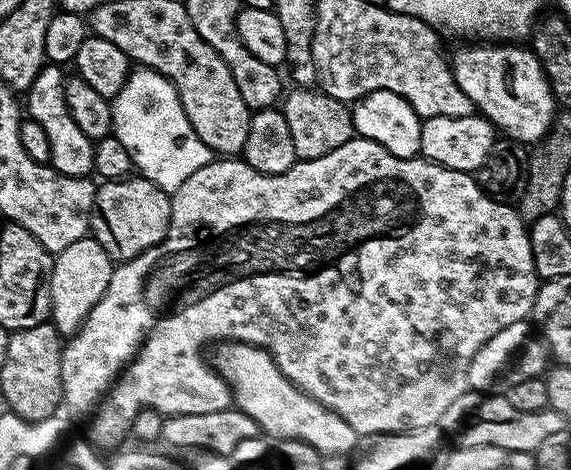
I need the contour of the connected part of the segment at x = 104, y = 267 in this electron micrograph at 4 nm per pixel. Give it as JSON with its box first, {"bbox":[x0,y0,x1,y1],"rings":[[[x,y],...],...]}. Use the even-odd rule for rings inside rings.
{"bbox":[50,236,116,336],"rings":[[[87,236],[76,240],[76,244],[68,244],[68,248],[64,248],[60,253],[53,255],[54,267],[50,269],[50,318],[57,328],[59,335],[69,336],[78,331],[82,326],[92,308],[96,306],[100,300],[100,296],[104,296],[104,292],[108,288],[108,280],[112,280],[112,272],[116,265],[115,259],[110,259],[110,254],[97,242],[93,236]]]}

